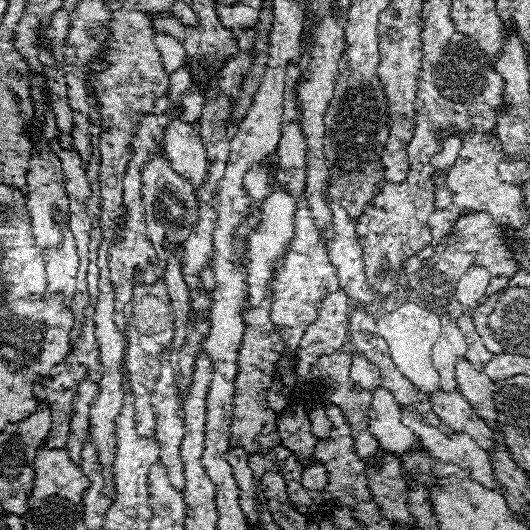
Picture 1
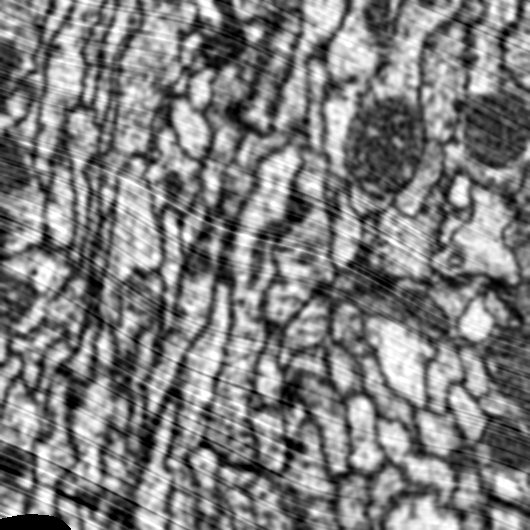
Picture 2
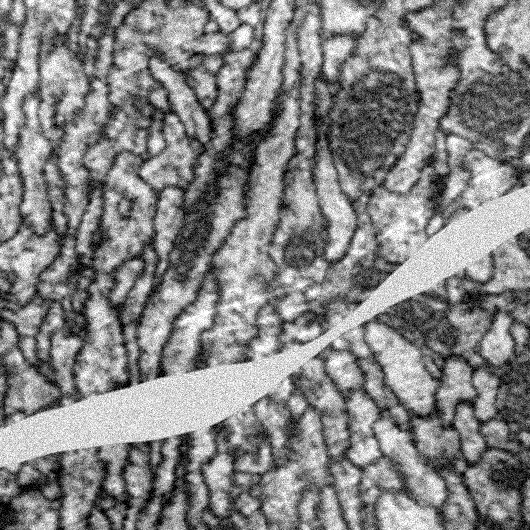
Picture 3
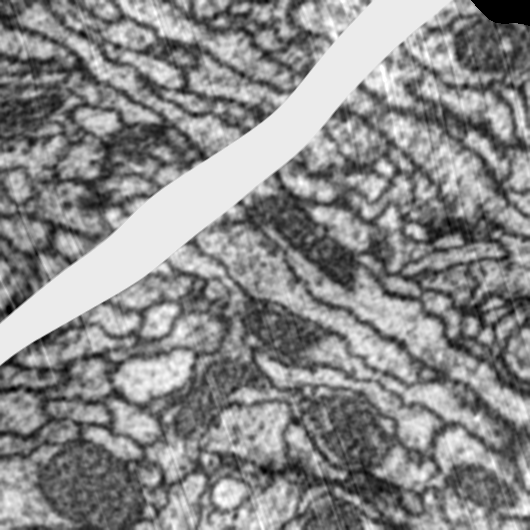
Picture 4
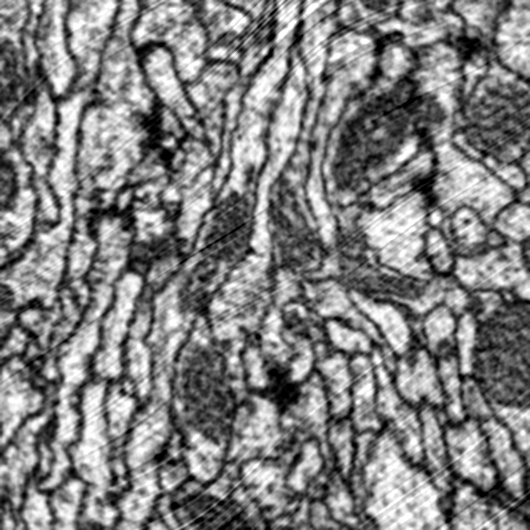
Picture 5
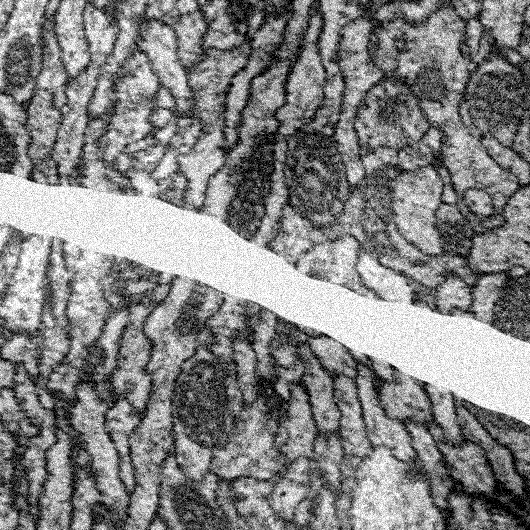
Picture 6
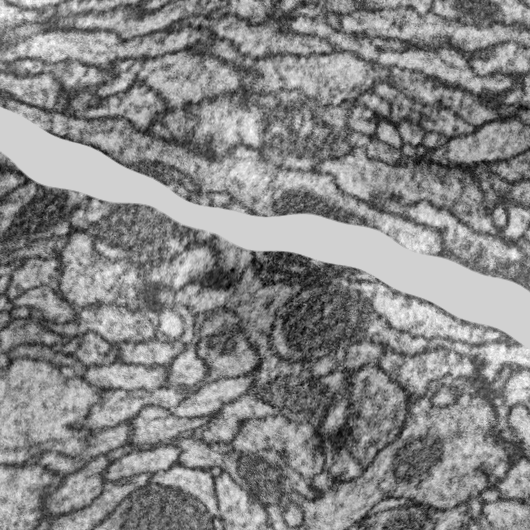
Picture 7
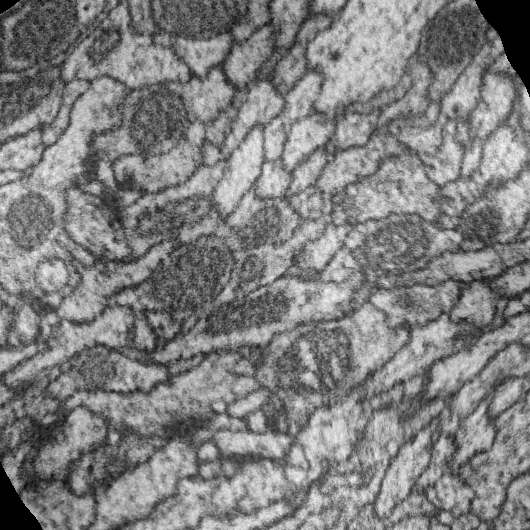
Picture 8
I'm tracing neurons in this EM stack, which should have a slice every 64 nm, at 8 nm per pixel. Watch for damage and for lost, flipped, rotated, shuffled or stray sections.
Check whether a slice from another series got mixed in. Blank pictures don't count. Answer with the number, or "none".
none

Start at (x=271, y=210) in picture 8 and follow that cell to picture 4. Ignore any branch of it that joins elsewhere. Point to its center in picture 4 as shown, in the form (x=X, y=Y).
(x=205, y=332)

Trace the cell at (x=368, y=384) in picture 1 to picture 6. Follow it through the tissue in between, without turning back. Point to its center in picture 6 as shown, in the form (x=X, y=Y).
(x=333, y=354)

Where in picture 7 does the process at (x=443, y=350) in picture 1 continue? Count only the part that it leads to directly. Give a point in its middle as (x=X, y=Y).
(x=264, y=477)

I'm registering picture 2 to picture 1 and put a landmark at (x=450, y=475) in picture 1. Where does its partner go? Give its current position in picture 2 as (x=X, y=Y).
(x=412, y=508)

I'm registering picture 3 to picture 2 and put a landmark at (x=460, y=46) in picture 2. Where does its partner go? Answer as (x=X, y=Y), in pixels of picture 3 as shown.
(x=451, y=35)

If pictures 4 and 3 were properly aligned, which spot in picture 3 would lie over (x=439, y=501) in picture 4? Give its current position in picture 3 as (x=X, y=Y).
(x=403, y=13)

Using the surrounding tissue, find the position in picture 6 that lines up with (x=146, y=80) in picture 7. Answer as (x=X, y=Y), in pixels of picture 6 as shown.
(x=95, y=418)

